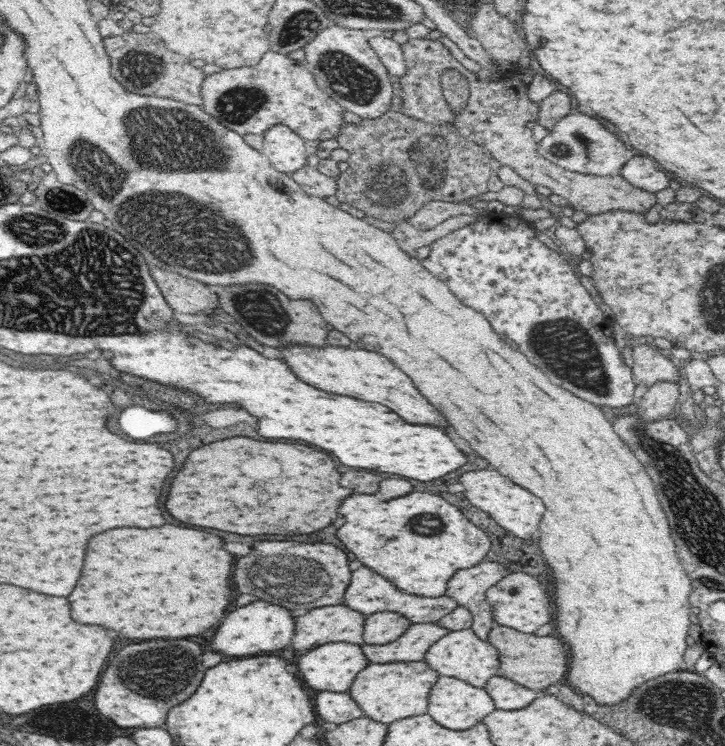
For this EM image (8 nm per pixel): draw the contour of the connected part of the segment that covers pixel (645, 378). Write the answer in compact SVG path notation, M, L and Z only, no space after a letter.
M650 344L631 345L632 355L632 376L636 383L642 382L647 387L650 385L660 382L660 380L674 380L677 381L678 369L675 366L675 360L672 357L667 356L660 351L656 346Z

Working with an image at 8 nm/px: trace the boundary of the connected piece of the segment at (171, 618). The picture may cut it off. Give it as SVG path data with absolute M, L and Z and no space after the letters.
M166 524L162 528L152 528L152 530L146 530L146 528L114 528L114 530L106 532L106 534L98 534L88 544L82 578L78 580L74 592L68 596L70 604L72 604L72 618L78 620L80 624L100 624L100 626L116 630L124 638L140 638L140 640L178 638L178 636L188 634L188 632L198 632L200 628L206 628L206 626L214 624L218 618L224 618L234 608L230 604L232 602L230 574L232 574L234 556L230 552L226 552L222 546L224 546L222 538L218 538L218 536L214 536L210 532L202 532L202 530L194 530L194 528L182 528L182 526L174 526L174 524Z

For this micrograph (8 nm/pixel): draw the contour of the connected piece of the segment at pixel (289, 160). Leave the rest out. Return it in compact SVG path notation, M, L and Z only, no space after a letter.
M274 124L263 133L262 152L278 172L290 174L306 164L307 144L304 141L290 127Z

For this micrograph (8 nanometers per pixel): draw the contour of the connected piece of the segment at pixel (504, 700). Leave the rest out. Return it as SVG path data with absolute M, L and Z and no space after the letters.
M493 676L486 683L485 689L500 710L515 711L526 708L540 693L530 690L513 680L500 676Z

